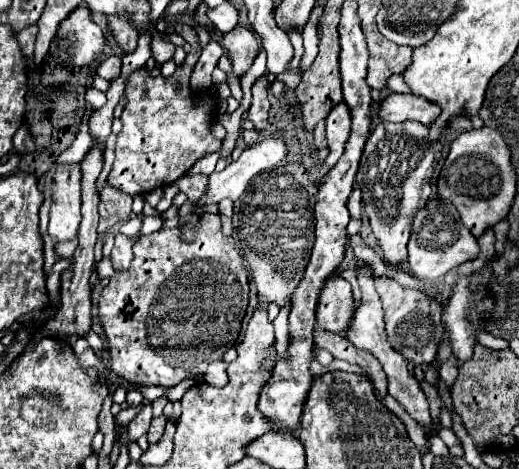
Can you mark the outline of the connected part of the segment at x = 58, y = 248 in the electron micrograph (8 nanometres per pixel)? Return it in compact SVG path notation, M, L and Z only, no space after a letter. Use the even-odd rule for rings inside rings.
M77 237L65 243L58 243L54 248L56 258L57 259L71 258L77 246L78 246Z

